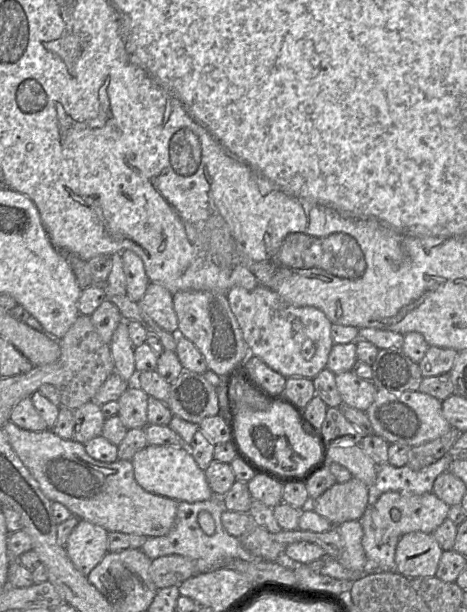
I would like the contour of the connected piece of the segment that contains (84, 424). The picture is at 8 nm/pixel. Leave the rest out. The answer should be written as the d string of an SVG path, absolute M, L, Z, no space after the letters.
M90 401L75 409L73 413L75 420L74 441L85 444L101 435L106 418L101 411L100 405Z

